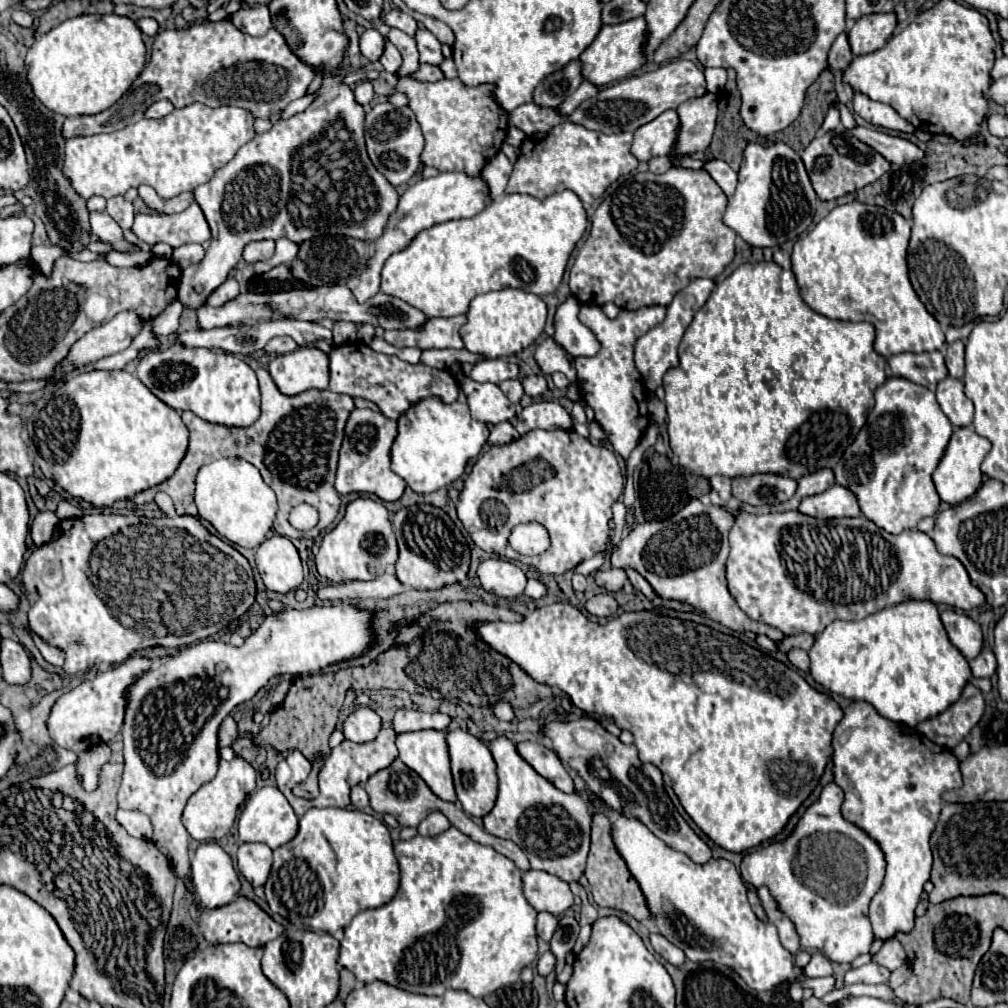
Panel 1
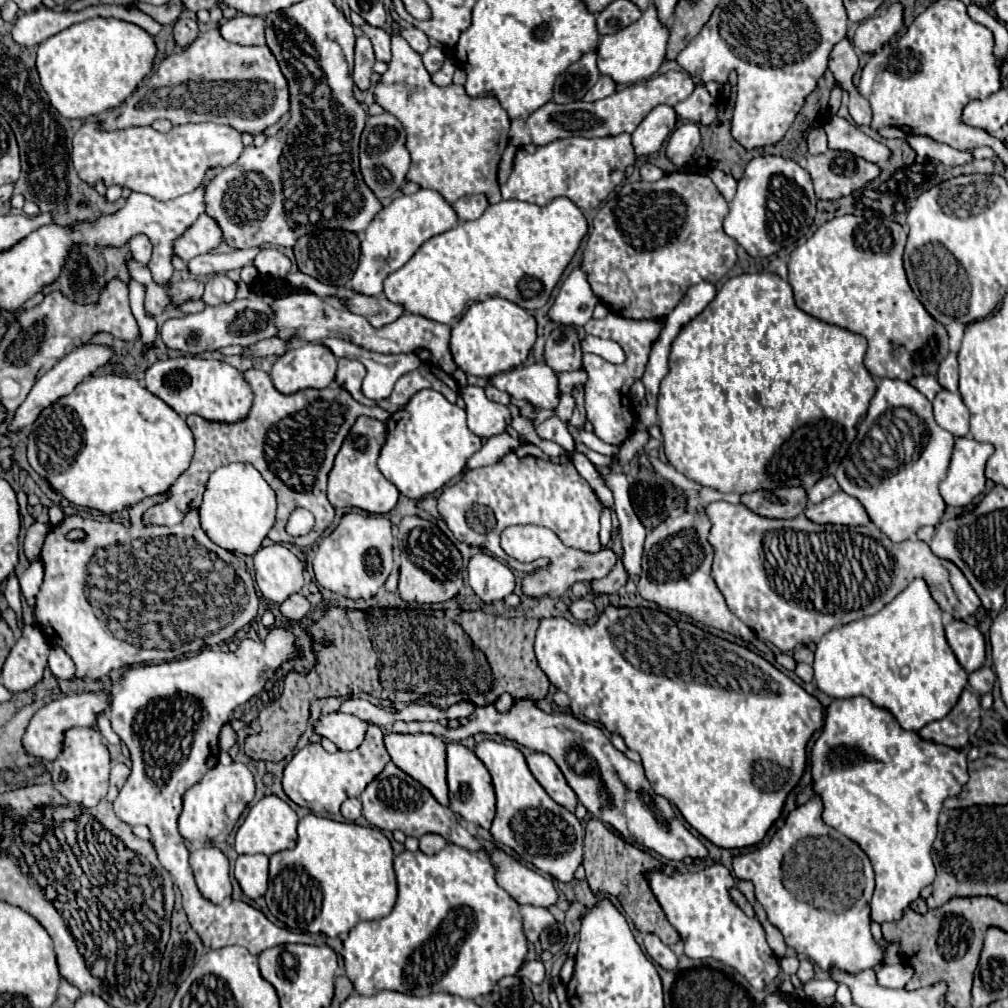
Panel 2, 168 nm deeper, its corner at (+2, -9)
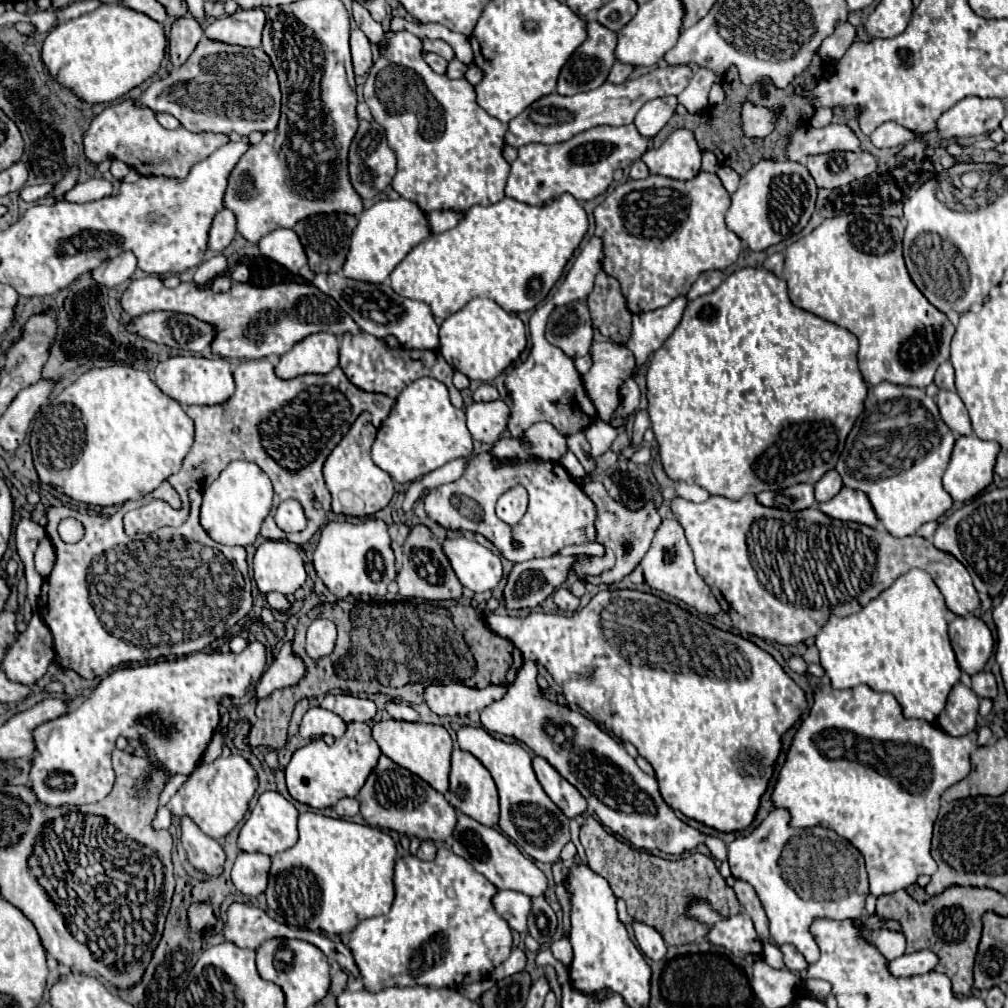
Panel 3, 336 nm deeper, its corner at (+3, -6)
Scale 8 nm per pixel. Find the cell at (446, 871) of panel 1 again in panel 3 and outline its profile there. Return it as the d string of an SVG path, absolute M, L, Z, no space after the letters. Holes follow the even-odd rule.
M441 847L435 861L421 861L415 855L397 859L395 865L395 901L387 915L363 919L351 933L349 949L361 971L363 985L367 991L379 991L383 987L465 987L475 981L487 979L487 975L503 963L511 953L511 929L505 919L495 915L491 907L491 895L495 885L479 875L471 863L455 855L451 849Z

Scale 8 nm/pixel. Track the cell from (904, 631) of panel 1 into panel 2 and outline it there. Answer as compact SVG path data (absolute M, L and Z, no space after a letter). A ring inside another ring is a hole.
M918 578L906 590L902 590L890 604L886 604L878 614L850 622L824 634L816 648L814 682L824 694L832 698L866 696L878 708L892 712L904 730L918 732L928 722L942 720L954 708L968 678L966 670L958 664L954 652L946 642L942 610L932 600L926 582Z

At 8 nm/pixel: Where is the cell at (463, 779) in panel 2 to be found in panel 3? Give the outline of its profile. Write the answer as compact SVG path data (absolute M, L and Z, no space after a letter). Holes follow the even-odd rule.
M455 747L453 749L453 763L451 763L451 787L447 793L447 801L463 811L465 815L473 817L475 821L487 825L487 827L495 827L499 821L499 797L497 797L497 787L495 781L491 777L491 773L481 765L479 759L475 759L471 753Z

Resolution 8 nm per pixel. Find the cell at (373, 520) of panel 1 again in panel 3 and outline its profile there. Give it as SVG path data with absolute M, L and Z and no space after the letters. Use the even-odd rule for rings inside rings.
M367 519L357 525L347 521L327 523L313 553L313 565L319 579L337 599L347 599L349 595L383 597L397 575L391 539L381 519Z

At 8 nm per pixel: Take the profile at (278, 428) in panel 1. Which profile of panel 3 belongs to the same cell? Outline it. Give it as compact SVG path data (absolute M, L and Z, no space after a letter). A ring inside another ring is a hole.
M255 359L243 361L233 367L235 377L235 393L225 403L219 405L189 405L187 415L195 421L195 443L179 473L169 477L171 487L179 493L183 509L175 511L165 501L151 501L139 509L129 511L123 517L125 533L129 537L137 533L151 533L159 527L179 527L189 517L189 499L187 489L191 485L209 485L213 483L219 473L231 461L251 461L257 463L271 479L275 489L273 509L271 515L263 521L261 535L265 539L287 539L297 545L307 545L309 539L321 529L325 523L325 515L331 509L331 493L325 487L321 467L329 453L337 447L341 437L349 431L353 421L363 413L369 411L375 415L375 427L383 423L389 411L395 405L395 399L381 395L381 393L367 393L355 387L341 367L335 367L331 373L325 375L299 375L293 379L279 379L273 371L273 363L269 359ZM375 401L375 407L373 407ZM259 423L263 423L263 439L259 433ZM317 497L321 501L321 509L315 509L311 499ZM295 499L303 505L307 517L307 529L299 535L285 535L275 525L275 509L281 501Z

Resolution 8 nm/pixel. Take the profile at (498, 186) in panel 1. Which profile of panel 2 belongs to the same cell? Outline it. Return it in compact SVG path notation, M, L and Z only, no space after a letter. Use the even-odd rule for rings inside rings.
M474 194L474 196L464 196L454 202L456 214L460 220L476 220L484 214L484 210L490 206L488 196L484 194Z

